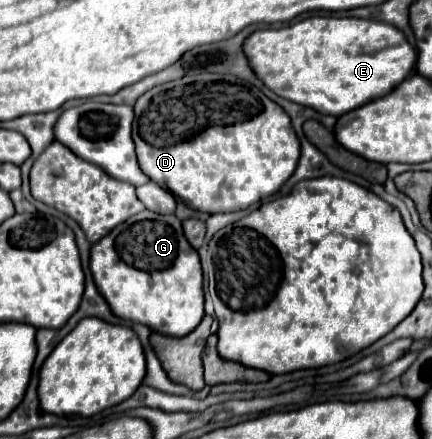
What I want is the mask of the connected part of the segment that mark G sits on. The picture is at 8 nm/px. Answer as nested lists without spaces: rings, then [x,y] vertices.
[[[142,211],[118,225],[92,245],[90,271],[116,317],[142,323],[160,335],[184,337],[204,315],[200,259],[174,215]]]

